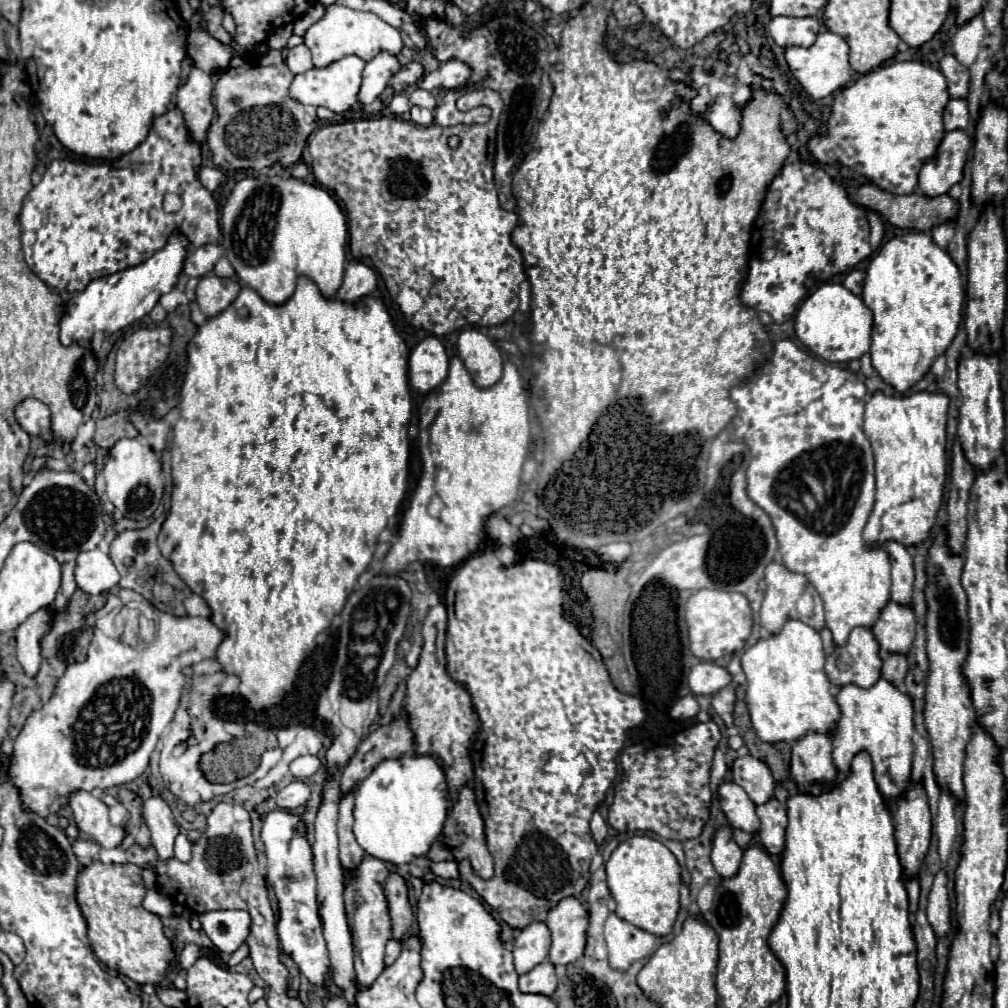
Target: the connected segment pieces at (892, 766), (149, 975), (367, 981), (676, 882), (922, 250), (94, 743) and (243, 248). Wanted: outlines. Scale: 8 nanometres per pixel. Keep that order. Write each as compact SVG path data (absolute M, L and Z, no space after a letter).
M880 677L876 685L864 689L858 685L844 685L836 697L840 707L840 719L832 729L832 755L842 773L848 771L850 759L858 751L868 751L874 765L874 777L880 793L886 801L906 791L906 779L912 773L912 731L914 731L914 705L912 699L902 693L894 683Z
M92 861L76 877L76 901L88 923L88 939L94 955L110 969L146 985L164 979L174 951L164 935L160 917L142 907L142 895L146 895L146 887L140 879L140 867L130 863L106 865Z
M368 857L356 867L354 877L346 881L346 889L344 889L346 917L354 941L354 969L360 987L370 987L374 979L378 979L378 975L384 971L384 947L386 941L390 939L390 917L388 917L386 897L382 893L382 885L386 877L388 877L386 863Z
M634 835L622 841L606 863L608 887L616 899L616 915L650 931L652 935L668 935L676 921L680 903L680 865L676 857L654 837Z
M908 231L892 237L866 269L862 299L874 313L872 365L896 391L910 389L928 371L934 359L948 349L962 319L965 289L960 271L948 251L940 249L930 233Z
M130 589L110 591L102 611L90 615L90 625L94 627L94 639L86 661L74 663L66 669L66 673L58 679L50 701L28 715L14 741L10 781L20 793L22 809L36 813L42 819L58 815L60 809L68 805L70 795L80 789L104 791L140 777L150 763L156 741L178 709L180 693L186 683L182 669L216 657L216 651L224 641L224 633L210 619L190 615L174 617L158 610Z
M246 177L236 183L220 217L222 227L222 247L224 255L236 271L242 285L258 291L268 303L284 303L296 287L298 275L310 277L326 297L334 297L342 285L346 247L348 247L348 225L336 199L320 185L306 183L294 177Z

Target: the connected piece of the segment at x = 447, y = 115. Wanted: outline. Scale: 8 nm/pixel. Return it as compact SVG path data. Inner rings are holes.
M448 93L444 95L442 101L438 101L434 123L436 123L438 127L452 127L452 125L462 123L462 113L456 109L454 101L448 99Z

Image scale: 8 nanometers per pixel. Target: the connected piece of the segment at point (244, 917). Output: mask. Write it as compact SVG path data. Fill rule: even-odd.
M212 911L198 917L207 936L223 953L234 953L248 935L250 927L248 911Z

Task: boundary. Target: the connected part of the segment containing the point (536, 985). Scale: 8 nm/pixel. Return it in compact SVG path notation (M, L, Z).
M548 961L540 963L538 967L534 967L534 971L518 979L518 987L522 993L536 993L536 995L546 995L546 997L554 995L556 985L558 985L558 979L554 973L554 965Z

